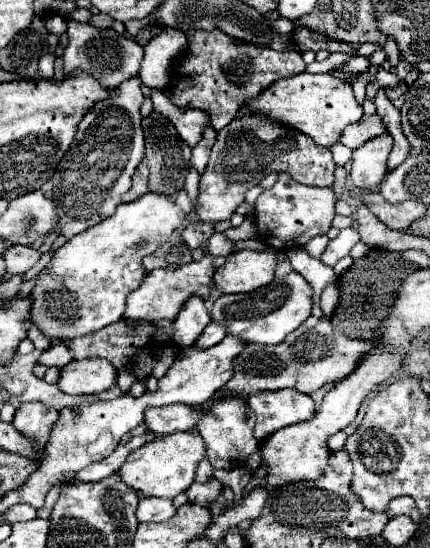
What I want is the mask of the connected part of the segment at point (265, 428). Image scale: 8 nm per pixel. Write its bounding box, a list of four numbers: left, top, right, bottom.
[248,390,316,440]

